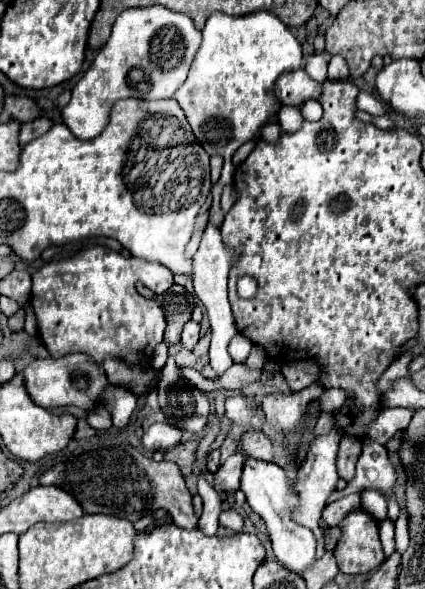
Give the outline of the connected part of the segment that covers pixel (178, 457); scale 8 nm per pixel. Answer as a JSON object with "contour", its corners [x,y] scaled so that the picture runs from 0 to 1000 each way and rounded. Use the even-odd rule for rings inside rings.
{"contour":[[[452,744],[433,754],[419,754],[400,764],[386,767],[386,778],[419,788],[419,795],[428,798],[428,808],[442,808],[447,798],[452,798],[452,788],[456,788],[456,767],[461,767],[461,757],[466,757],[466,744]]]}

